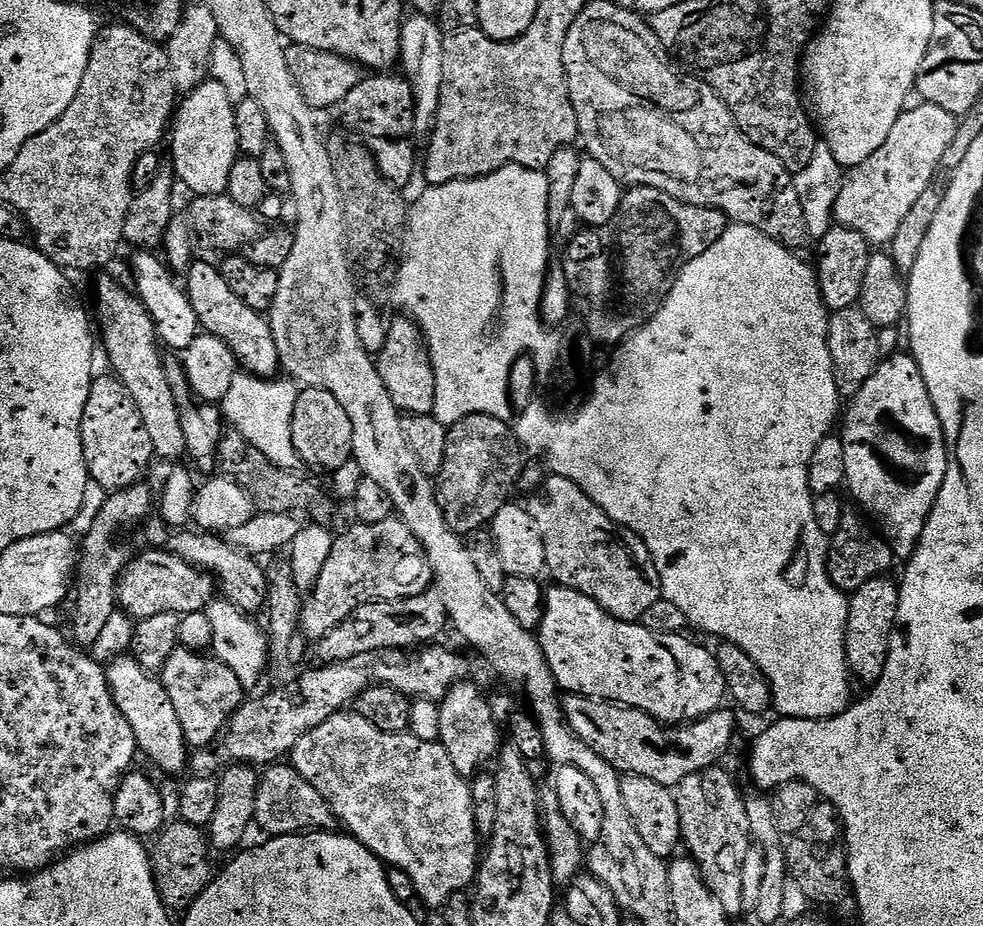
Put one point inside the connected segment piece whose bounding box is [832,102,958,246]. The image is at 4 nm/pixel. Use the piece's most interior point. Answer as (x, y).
(874, 198)

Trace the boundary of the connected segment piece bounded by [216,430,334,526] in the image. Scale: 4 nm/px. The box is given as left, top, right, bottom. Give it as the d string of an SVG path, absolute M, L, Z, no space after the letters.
M235 430L227 431L217 448L217 469L235 481L247 494L257 513L300 514L308 510L309 518L317 525L329 525L334 514L330 499L312 482L298 476L299 473L280 468L269 462L264 454Z

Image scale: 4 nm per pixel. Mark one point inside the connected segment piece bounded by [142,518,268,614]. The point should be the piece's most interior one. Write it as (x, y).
(241, 580)

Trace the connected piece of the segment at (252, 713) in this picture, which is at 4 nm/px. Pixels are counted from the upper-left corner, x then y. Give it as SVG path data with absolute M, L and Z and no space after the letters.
M356 662L324 664L300 676L297 684L268 692L257 700L245 699L236 709L219 737L220 756L224 762L267 766L291 753L293 746L310 730L322 726L332 716L338 716L355 701L356 695L369 687L368 672Z

